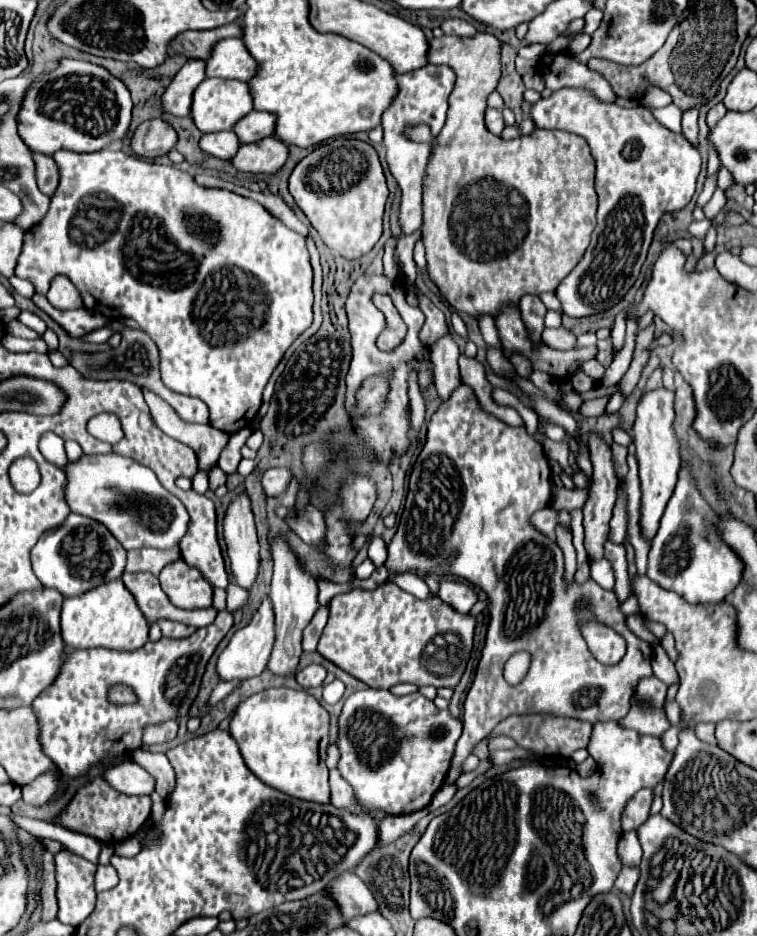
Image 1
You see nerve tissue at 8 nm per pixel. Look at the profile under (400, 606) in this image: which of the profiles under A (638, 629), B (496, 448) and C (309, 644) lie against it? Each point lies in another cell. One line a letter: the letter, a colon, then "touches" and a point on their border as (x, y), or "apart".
A: apart
B: touches (433, 572)
C: touches (323, 627)

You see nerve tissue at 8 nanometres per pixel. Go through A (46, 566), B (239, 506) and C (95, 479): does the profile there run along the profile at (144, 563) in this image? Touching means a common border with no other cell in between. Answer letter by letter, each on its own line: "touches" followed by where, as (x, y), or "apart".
A: touches (125, 561)
B: apart
C: touches (153, 547)

